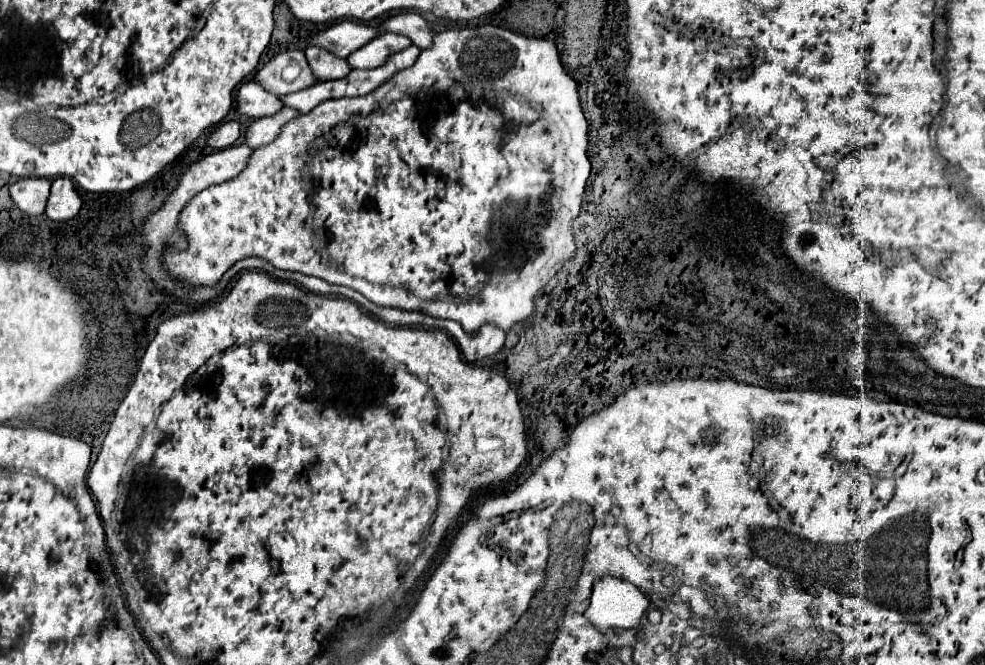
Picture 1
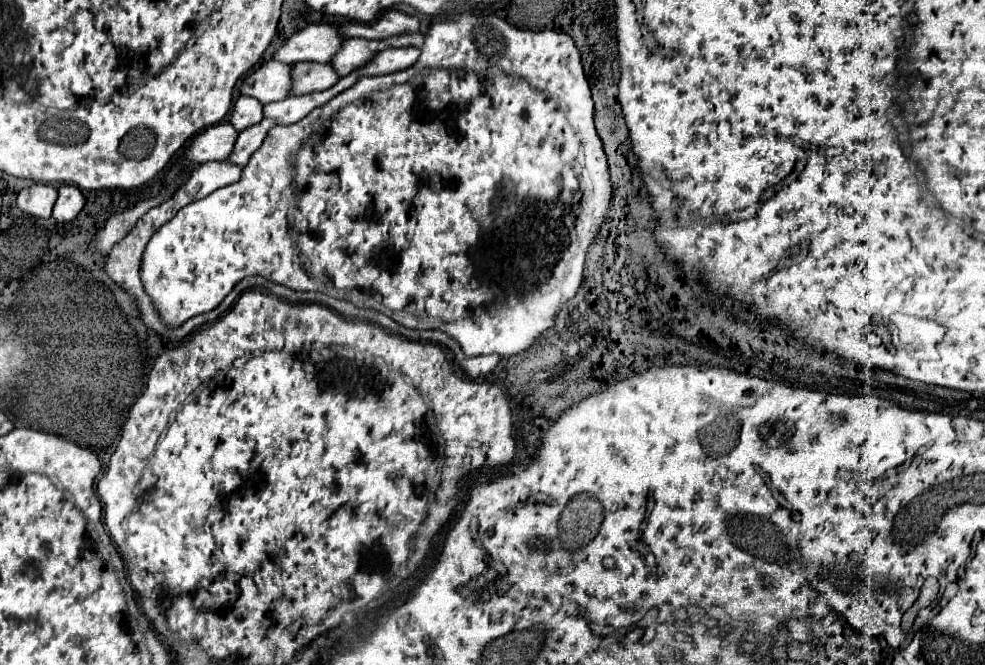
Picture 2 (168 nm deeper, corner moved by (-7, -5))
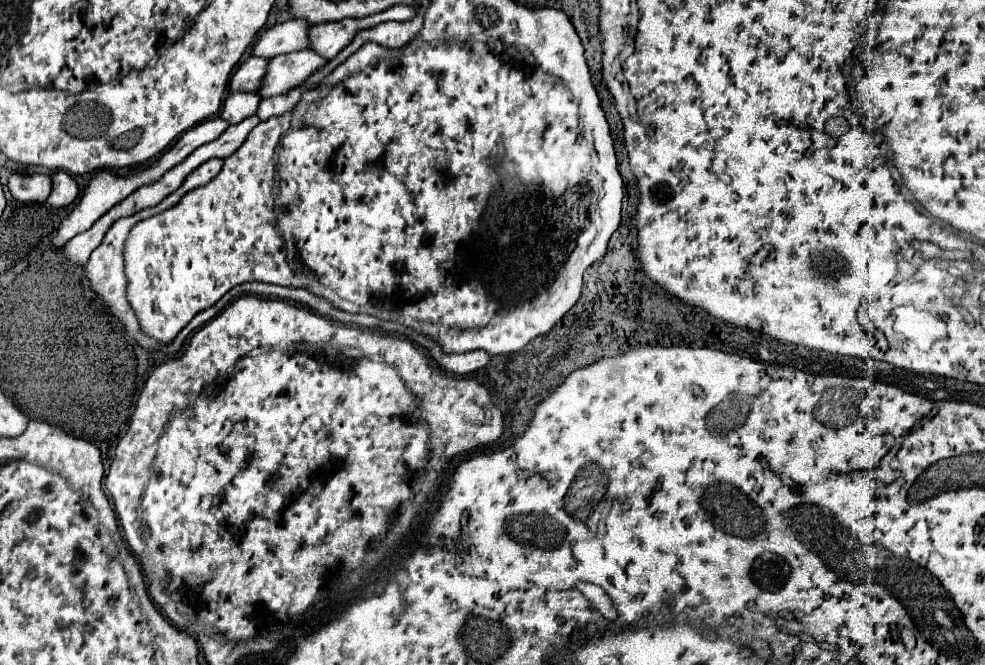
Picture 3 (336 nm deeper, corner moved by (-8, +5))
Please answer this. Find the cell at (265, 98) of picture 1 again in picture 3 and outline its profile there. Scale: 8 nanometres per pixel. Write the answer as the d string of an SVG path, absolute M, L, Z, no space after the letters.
M235 92L229 94L221 112L221 118L225 118L229 124L239 124L247 116L253 116L259 108L261 96L257 92Z

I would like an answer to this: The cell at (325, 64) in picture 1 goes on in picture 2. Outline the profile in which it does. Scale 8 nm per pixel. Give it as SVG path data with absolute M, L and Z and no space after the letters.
M298 62L292 66L292 88L290 94L300 96L300 94L310 94L310 92L320 92L338 80L334 74L334 68L328 64L316 64L316 62Z

